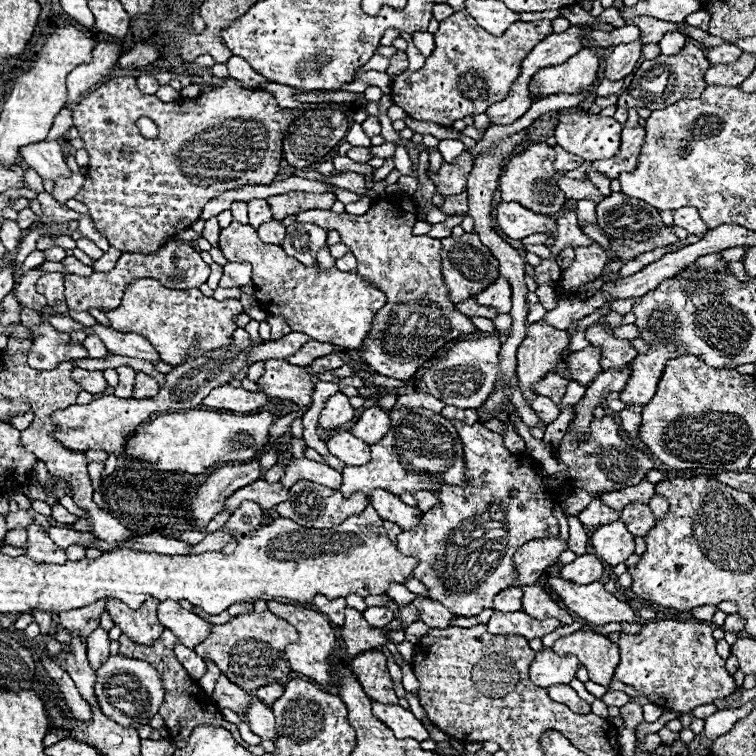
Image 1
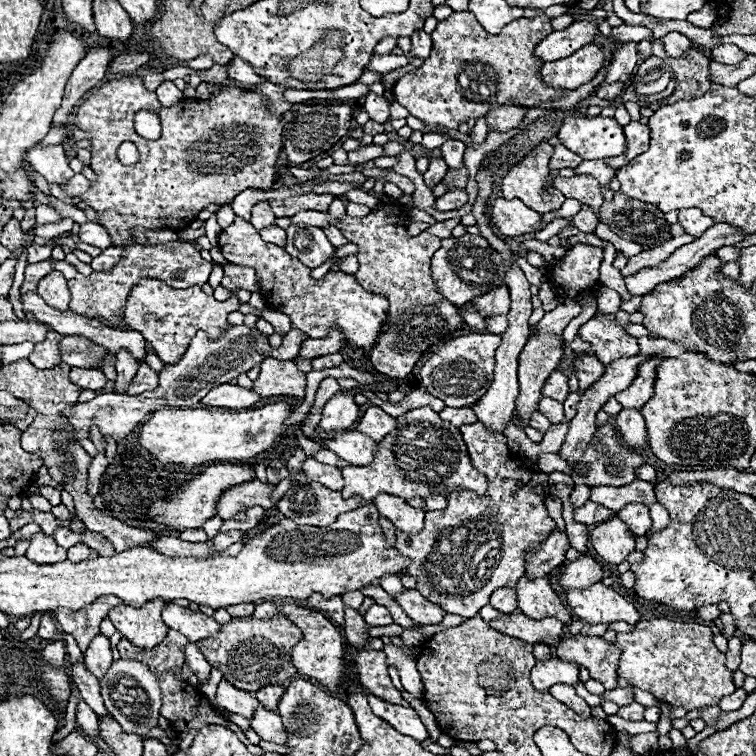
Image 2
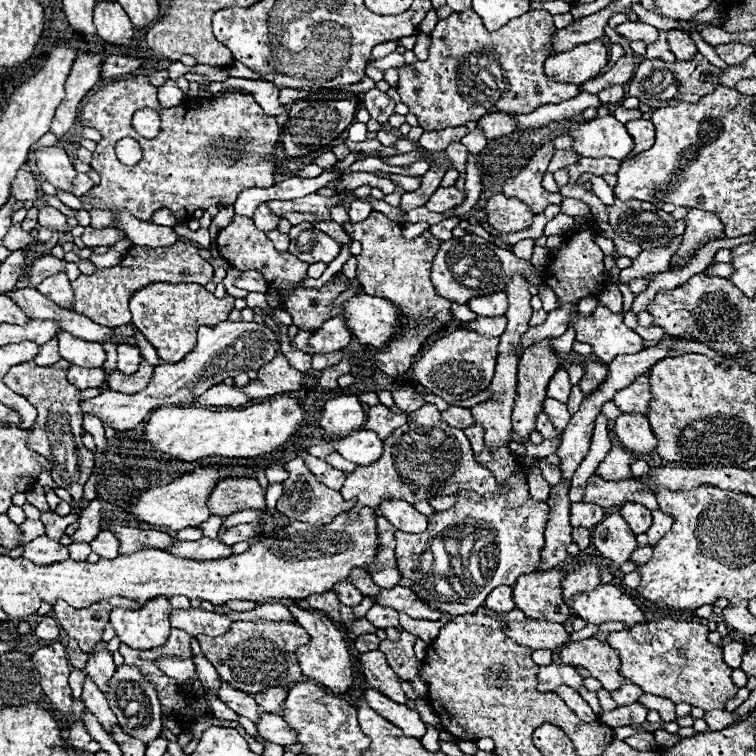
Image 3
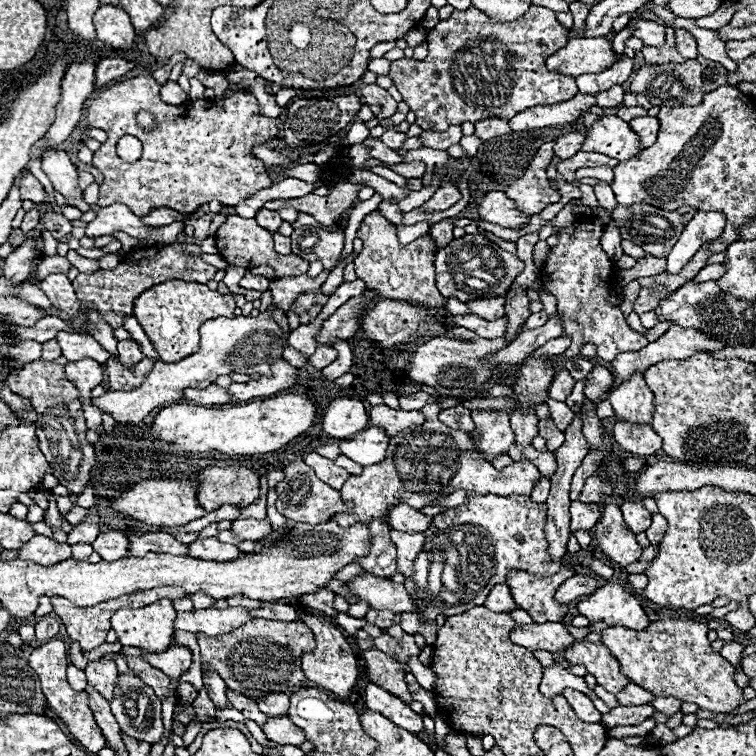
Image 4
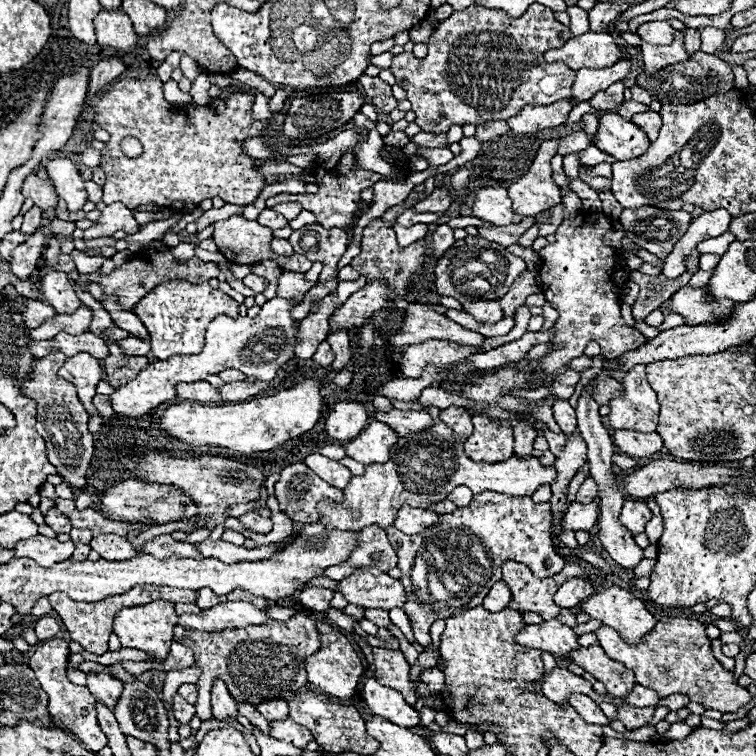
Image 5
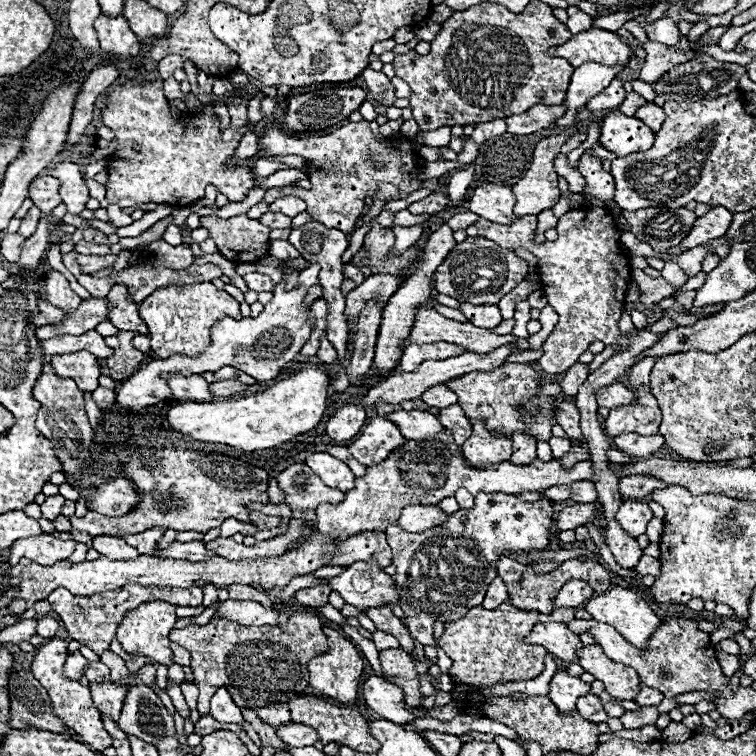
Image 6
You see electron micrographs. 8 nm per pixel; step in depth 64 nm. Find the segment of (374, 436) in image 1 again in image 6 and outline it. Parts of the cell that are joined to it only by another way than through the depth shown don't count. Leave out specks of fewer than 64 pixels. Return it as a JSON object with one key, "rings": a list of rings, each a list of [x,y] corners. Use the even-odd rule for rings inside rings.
{"rings":[[[410,410],[410,412],[392,412],[386,414],[386,418],[394,420],[400,432],[414,442],[424,442],[424,440],[434,440],[438,434],[444,432],[444,426],[436,420],[434,414],[422,412],[422,410]]]}

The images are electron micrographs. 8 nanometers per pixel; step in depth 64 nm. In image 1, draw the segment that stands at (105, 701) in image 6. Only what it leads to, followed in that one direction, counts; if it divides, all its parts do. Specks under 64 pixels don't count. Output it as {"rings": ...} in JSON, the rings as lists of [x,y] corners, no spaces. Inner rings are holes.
{"rings":[[[96,628],[90,638],[88,638],[88,644],[86,644],[86,650],[88,650],[88,662],[92,666],[92,670],[100,668],[110,652],[108,652],[108,644],[110,644],[110,638],[108,638],[108,632],[104,632],[102,628]]]}

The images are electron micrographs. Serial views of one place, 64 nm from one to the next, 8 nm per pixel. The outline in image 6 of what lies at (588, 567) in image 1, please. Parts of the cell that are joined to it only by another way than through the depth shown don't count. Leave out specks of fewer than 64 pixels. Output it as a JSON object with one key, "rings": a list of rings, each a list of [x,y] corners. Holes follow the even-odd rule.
{"rings":[[[570,580],[562,586],[562,590],[558,592],[558,596],[554,598],[554,606],[566,606],[566,608],[576,608],[582,606],[586,600],[590,600],[594,594],[594,590],[582,582],[582,580]]]}

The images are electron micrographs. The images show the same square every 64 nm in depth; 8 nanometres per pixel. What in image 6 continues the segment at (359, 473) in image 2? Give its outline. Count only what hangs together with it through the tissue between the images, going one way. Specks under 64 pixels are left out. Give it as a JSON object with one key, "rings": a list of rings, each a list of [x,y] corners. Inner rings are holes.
{"rings":[[[446,430],[442,434],[442,440],[438,438],[432,442],[410,442],[410,440],[404,442],[404,446],[398,446],[396,452],[392,452],[392,456],[388,456],[388,460],[368,468],[364,478],[356,478],[356,486],[346,492],[346,498],[342,502],[339,504],[319,504],[316,508],[316,528],[318,528],[318,532],[332,536],[336,540],[356,536],[362,532],[384,532],[386,526],[398,522],[398,514],[402,512],[404,506],[408,506],[408,504],[440,504],[444,498],[454,496],[456,488],[462,488],[462,486],[468,488],[474,496],[478,492],[516,494],[516,492],[542,492],[544,488],[552,488],[556,484],[572,484],[576,480],[592,480],[592,482],[596,480],[594,466],[590,460],[582,460],[582,462],[574,464],[572,468],[562,468],[558,460],[550,460],[550,462],[534,460],[528,466],[514,466],[510,462],[504,462],[498,468],[472,468],[464,462],[460,446],[456,446],[452,442],[452,434]]]}

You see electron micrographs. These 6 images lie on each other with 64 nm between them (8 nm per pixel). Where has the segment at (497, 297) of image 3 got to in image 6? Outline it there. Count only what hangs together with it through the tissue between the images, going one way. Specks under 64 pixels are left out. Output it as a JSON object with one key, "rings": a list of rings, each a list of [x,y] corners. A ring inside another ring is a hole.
{"rings":[[[466,302],[466,304],[460,304],[460,312],[480,328],[493,329],[502,322],[502,316],[500,316],[500,310],[496,304],[472,306]]]}

